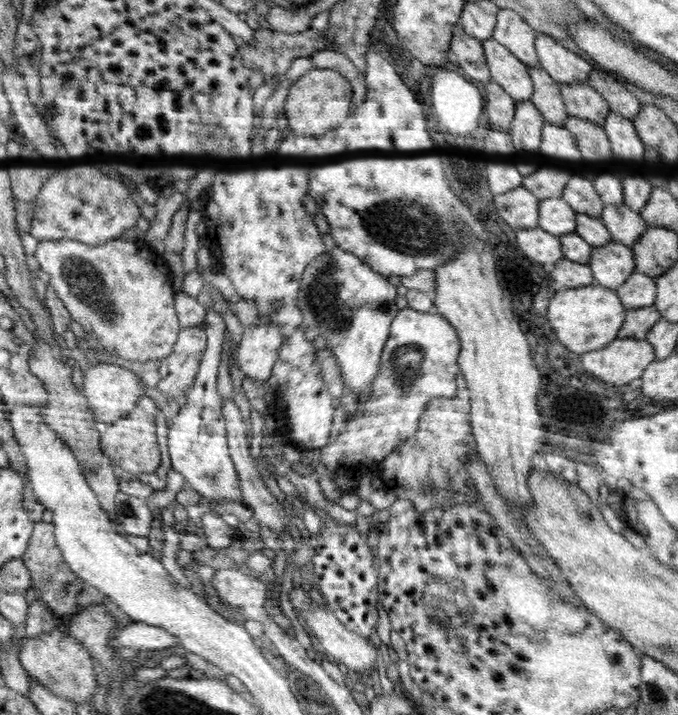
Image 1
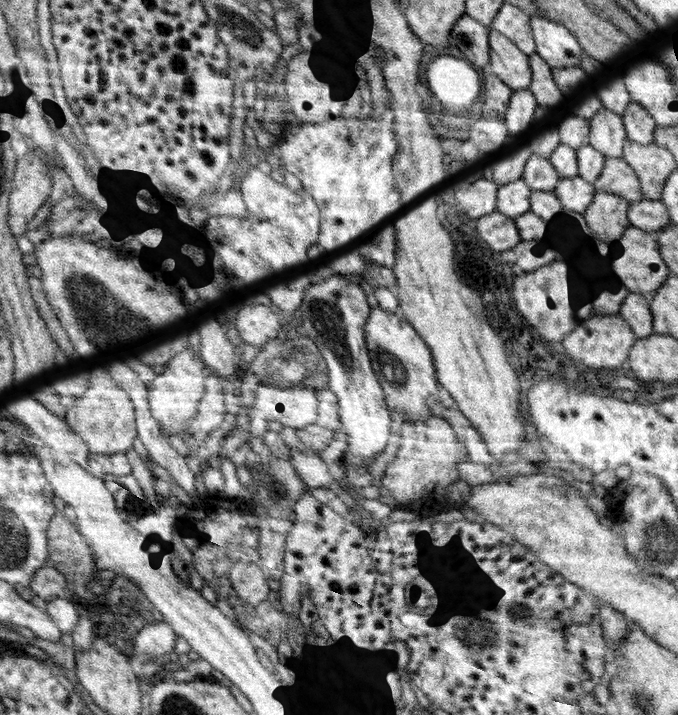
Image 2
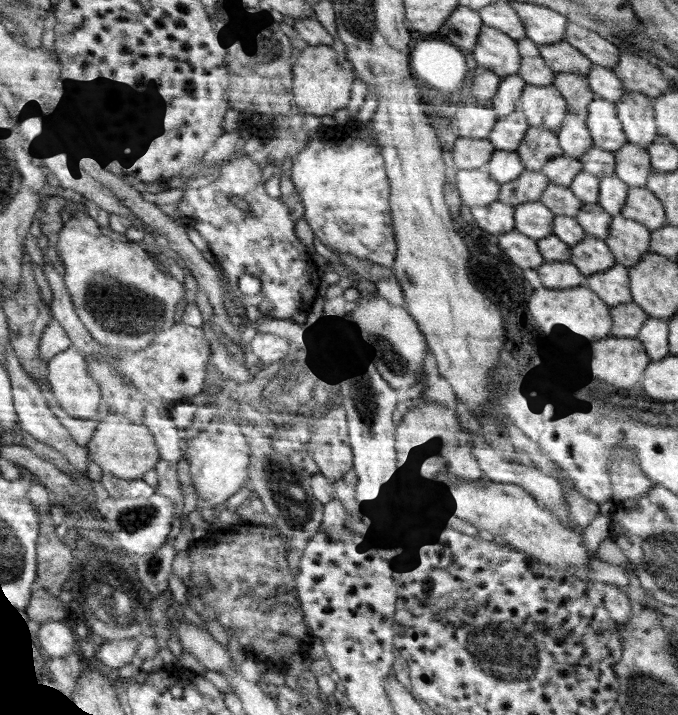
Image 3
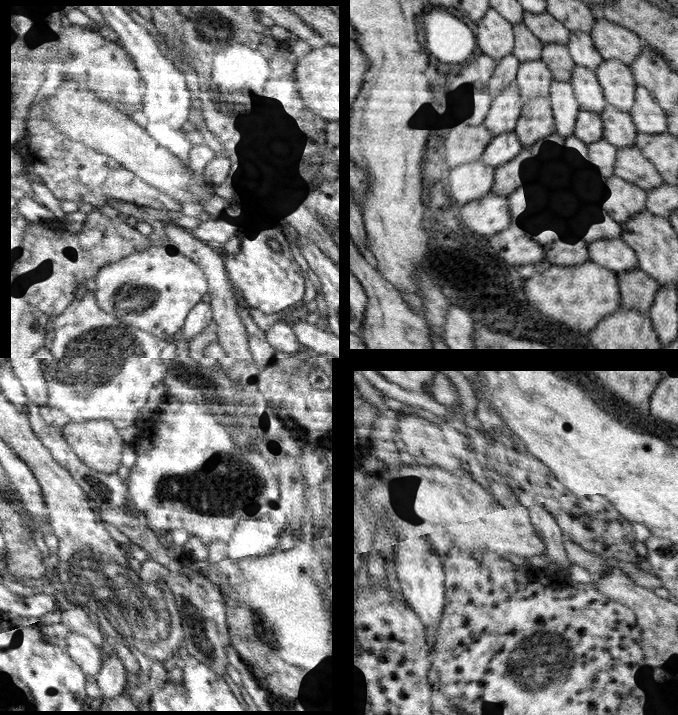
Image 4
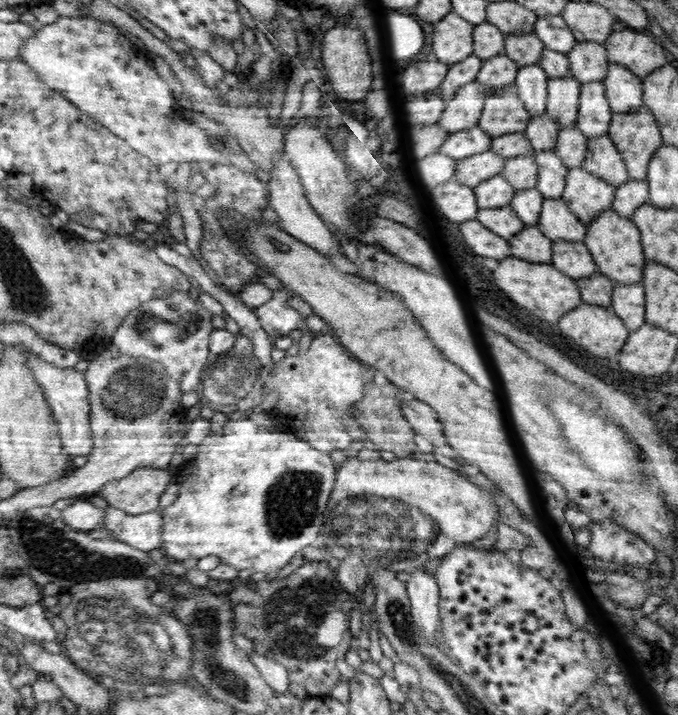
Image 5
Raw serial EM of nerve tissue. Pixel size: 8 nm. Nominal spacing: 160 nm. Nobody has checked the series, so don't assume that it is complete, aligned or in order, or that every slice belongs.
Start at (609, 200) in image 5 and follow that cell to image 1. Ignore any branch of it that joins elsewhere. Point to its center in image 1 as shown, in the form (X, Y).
(660, 248)

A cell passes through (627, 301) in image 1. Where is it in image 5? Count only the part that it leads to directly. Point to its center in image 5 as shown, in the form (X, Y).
(573, 258)

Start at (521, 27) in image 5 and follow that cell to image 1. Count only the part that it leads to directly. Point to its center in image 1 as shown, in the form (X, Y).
(583, 100)

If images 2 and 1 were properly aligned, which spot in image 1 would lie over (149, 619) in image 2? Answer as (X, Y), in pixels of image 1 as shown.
(118, 623)

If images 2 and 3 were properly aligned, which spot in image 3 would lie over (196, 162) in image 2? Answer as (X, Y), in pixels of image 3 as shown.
(195, 153)

